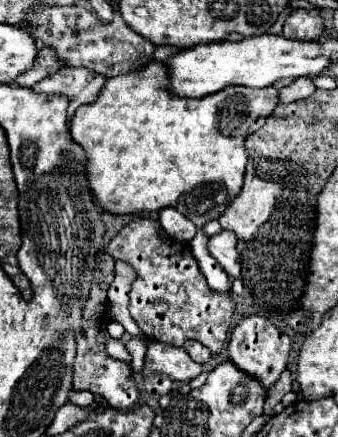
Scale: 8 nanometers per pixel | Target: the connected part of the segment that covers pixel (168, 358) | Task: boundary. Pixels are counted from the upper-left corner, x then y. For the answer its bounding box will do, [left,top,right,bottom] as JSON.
[142,341,202,381]

